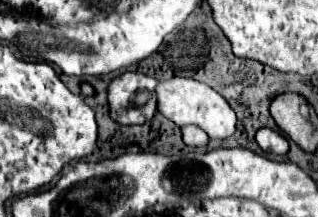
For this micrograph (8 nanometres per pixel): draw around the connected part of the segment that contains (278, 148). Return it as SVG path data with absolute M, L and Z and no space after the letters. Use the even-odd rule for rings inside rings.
M262 127L256 133L256 143L266 153L274 153L274 155L286 155L288 153L288 139L282 133L268 129L268 127Z

